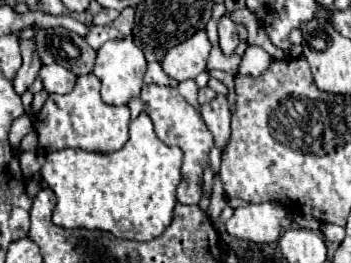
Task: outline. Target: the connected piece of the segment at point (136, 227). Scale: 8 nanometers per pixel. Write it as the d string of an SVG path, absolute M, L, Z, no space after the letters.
M145 112L131 120L129 134L129 142L109 154L81 148L63 148L47 154L41 176L57 196L53 210L53 222L57 226L103 230L123 240L147 242L161 236L171 224L183 152L157 138L153 122Z

